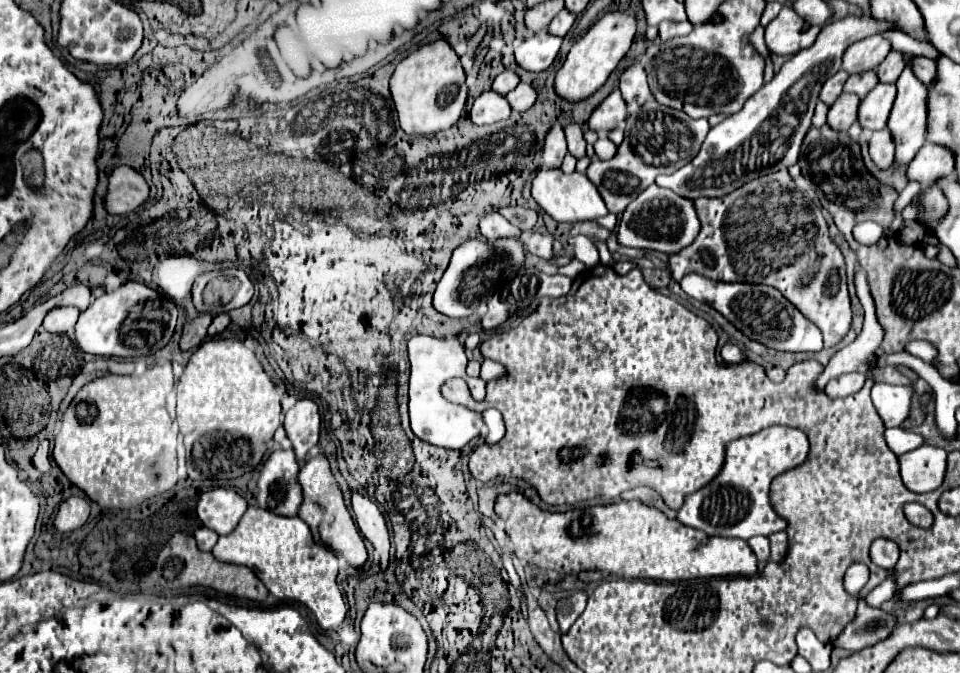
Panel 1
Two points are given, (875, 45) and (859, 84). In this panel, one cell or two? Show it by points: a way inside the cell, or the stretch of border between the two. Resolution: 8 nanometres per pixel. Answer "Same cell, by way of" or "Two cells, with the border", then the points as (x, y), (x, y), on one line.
Two cells, with the border (850, 76), (856, 74), (863, 74), (867, 71), (876, 70)

